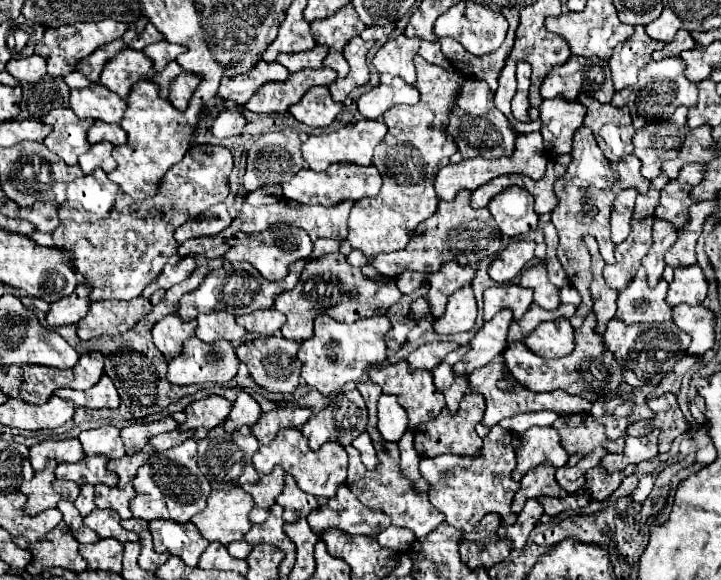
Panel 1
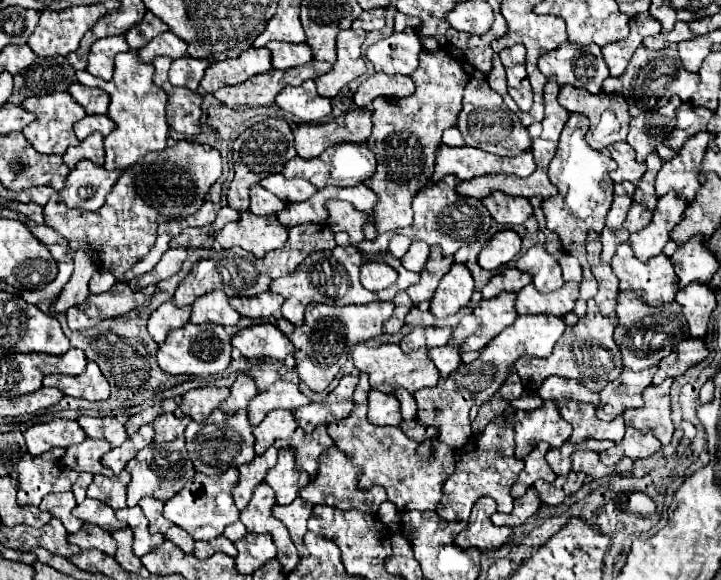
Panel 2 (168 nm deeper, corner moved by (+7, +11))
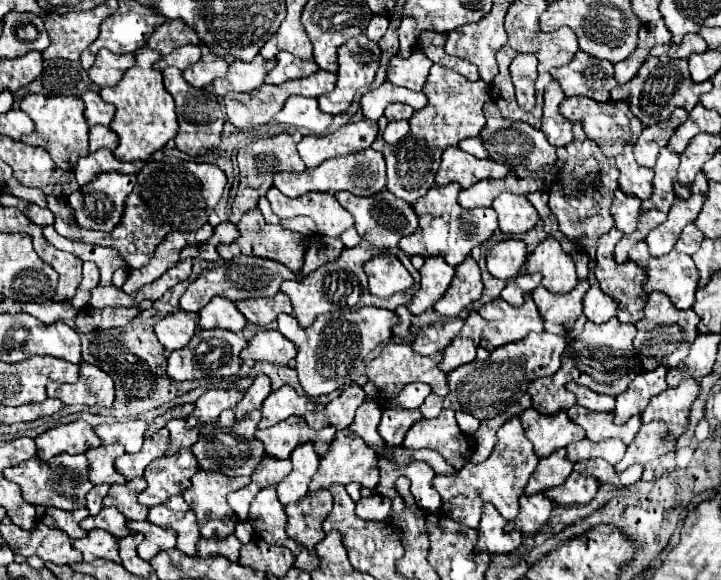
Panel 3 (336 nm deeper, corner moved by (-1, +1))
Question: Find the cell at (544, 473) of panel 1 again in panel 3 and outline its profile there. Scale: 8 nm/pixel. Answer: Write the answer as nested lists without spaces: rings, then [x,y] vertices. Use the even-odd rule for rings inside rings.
[[[555,450],[547,458],[541,458],[535,472],[529,478],[529,484],[525,486],[527,494],[545,492],[549,488],[555,488],[565,482],[565,478],[573,472],[573,462],[567,458],[565,450]]]

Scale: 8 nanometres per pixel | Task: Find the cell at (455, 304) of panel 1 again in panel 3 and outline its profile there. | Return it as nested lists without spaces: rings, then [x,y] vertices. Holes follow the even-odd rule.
[[[467,256],[455,268],[455,278],[447,288],[447,294],[443,294],[443,298],[435,304],[435,310],[441,316],[455,318],[465,306],[479,300],[481,292],[483,292],[483,282],[481,282],[479,266],[473,260],[473,256]]]

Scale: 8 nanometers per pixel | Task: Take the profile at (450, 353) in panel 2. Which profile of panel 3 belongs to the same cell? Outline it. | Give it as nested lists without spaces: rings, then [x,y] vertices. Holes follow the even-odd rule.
[[[473,312],[469,314],[469,318],[465,320],[465,326],[461,328],[461,332],[451,340],[451,346],[447,346],[447,350],[443,352],[443,360],[439,362],[439,368],[443,372],[451,372],[457,366],[463,366],[471,360],[475,360],[475,352],[479,346],[479,328],[473,326],[481,326],[477,322],[479,316],[475,316]]]

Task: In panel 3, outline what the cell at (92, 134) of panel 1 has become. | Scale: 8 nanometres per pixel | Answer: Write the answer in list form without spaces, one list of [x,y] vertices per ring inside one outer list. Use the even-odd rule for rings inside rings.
[[[95,126],[89,130],[89,152],[97,152],[99,148],[115,150],[119,144],[117,134],[107,126]]]

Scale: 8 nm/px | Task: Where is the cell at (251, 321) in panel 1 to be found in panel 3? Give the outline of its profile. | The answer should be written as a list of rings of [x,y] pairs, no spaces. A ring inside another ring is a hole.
[[[277,292],[275,296],[269,296],[269,298],[241,300],[241,302],[237,302],[237,308],[241,310],[241,314],[243,314],[249,322],[259,324],[259,326],[271,324],[273,320],[277,320],[277,316],[279,316],[281,312],[293,314],[291,300],[289,300],[283,292]]]

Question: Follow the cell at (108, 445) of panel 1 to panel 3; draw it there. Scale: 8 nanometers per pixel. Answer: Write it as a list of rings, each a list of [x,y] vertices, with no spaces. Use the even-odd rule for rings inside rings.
[[[133,420],[133,422],[117,422],[117,424],[101,424],[95,428],[97,436],[103,444],[123,444],[127,452],[139,452],[143,438],[145,438],[147,422]]]

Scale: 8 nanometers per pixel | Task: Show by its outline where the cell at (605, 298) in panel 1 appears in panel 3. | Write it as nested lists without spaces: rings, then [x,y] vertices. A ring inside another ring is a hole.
[[[613,228],[609,234],[599,238],[597,244],[597,266],[595,266],[595,276],[601,284],[601,290],[607,292],[609,296],[613,296],[619,302],[619,312],[617,312],[617,320],[619,322],[627,322],[627,324],[635,324],[643,318],[643,306],[647,304],[647,292],[643,290],[643,278],[647,278],[647,274],[643,272],[643,268],[637,262],[623,262],[617,264],[613,258],[613,250],[615,244],[619,242],[619,238],[623,238],[623,232]]]

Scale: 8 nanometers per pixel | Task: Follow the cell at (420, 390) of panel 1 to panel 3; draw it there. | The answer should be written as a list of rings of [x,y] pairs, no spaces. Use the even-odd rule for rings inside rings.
[[[387,344],[383,352],[367,364],[367,376],[369,382],[365,384],[365,392],[369,398],[395,398],[403,386],[411,382],[425,382],[431,386],[433,394],[445,396],[447,394],[447,374],[439,370],[439,358],[437,356],[421,356],[411,350],[409,344]]]

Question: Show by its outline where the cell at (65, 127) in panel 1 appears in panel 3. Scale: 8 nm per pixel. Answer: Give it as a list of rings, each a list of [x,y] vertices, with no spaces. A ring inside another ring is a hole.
[[[29,92],[21,100],[21,110],[35,124],[35,130],[31,134],[27,134],[21,142],[45,148],[51,154],[53,162],[61,170],[75,170],[77,158],[89,154],[89,142],[87,142],[89,126],[87,126],[85,116],[83,116],[85,106],[83,106],[81,98],[71,98],[71,96],[43,96],[43,94]]]

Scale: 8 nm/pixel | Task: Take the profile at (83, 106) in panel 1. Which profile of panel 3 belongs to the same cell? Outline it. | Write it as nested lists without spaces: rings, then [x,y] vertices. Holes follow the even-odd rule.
[[[85,92],[83,96],[83,102],[85,102],[85,118],[87,118],[87,124],[89,126],[97,126],[97,124],[103,124],[103,126],[109,126],[113,116],[115,116],[115,106],[105,102],[97,92]]]

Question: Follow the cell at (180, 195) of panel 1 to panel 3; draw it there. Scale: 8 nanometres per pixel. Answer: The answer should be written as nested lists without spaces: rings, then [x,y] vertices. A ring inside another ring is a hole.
[[[169,158],[167,162],[151,160],[137,174],[137,186],[127,196],[123,222],[107,234],[79,228],[73,222],[71,208],[63,198],[55,198],[53,194],[47,196],[47,208],[55,214],[53,226],[61,236],[69,240],[83,240],[89,244],[115,248],[129,262],[129,268],[143,268],[153,258],[155,246],[165,238],[165,234],[173,230],[197,230],[207,222],[209,212],[221,200],[225,184],[227,180],[223,170],[213,164],[197,164],[191,160],[185,162],[177,158]]]

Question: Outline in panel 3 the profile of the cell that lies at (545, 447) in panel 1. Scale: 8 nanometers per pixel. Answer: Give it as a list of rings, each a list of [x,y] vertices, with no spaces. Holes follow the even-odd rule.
[[[529,408],[521,414],[521,418],[525,436],[533,442],[539,458],[547,458],[551,452],[585,438],[583,428],[575,426],[575,422],[571,422],[565,412],[559,412],[555,416],[543,416],[537,410]]]

